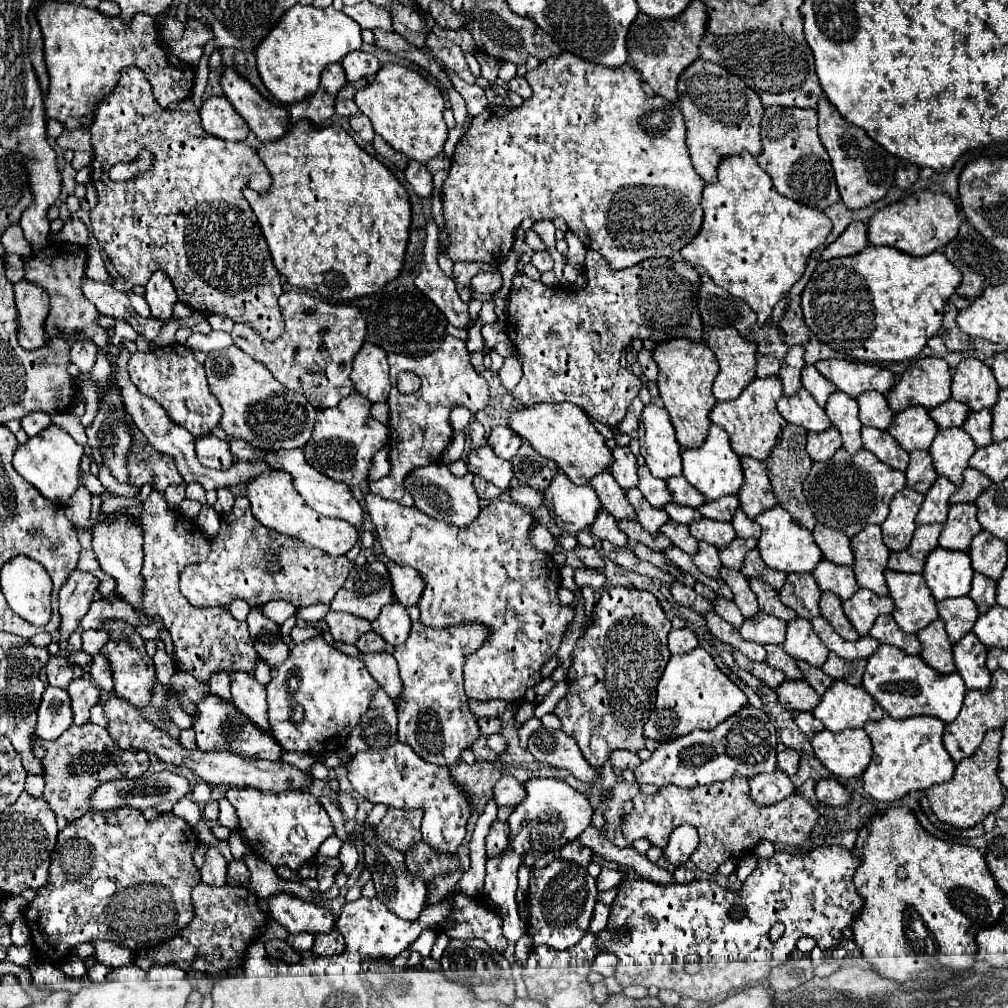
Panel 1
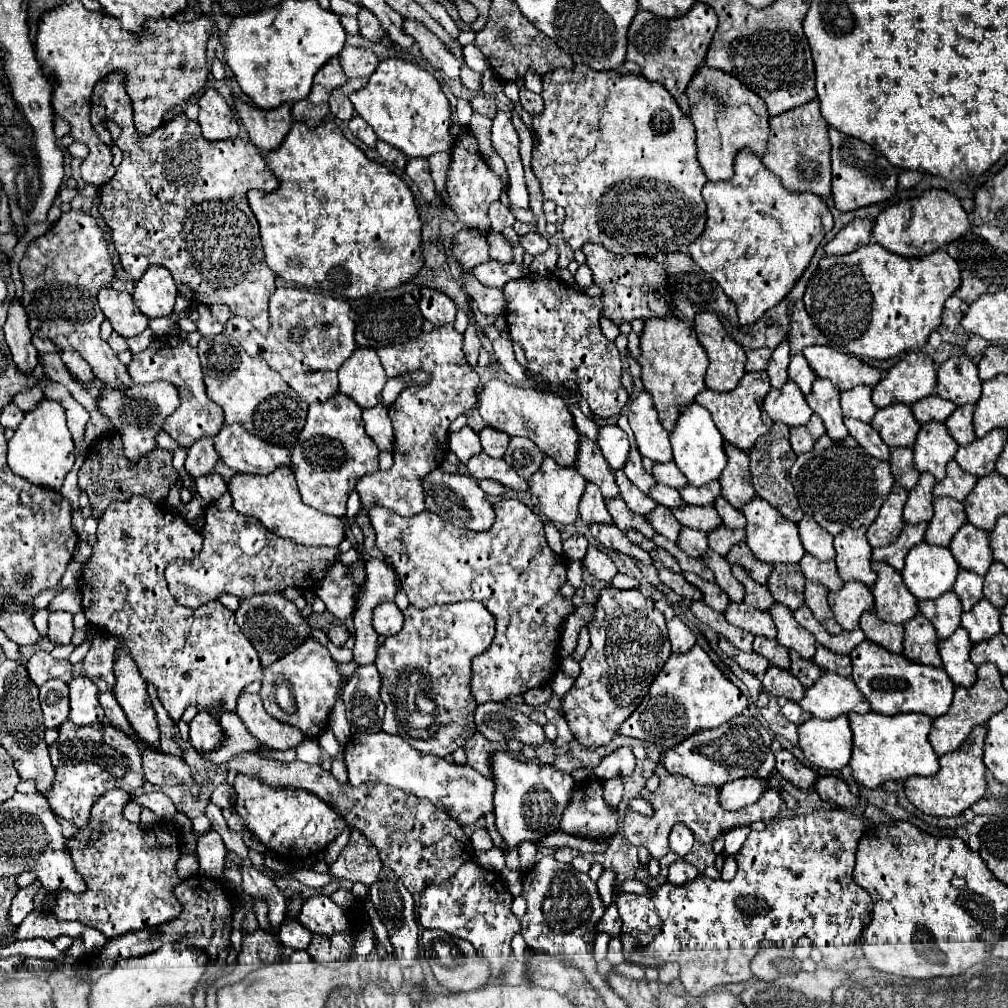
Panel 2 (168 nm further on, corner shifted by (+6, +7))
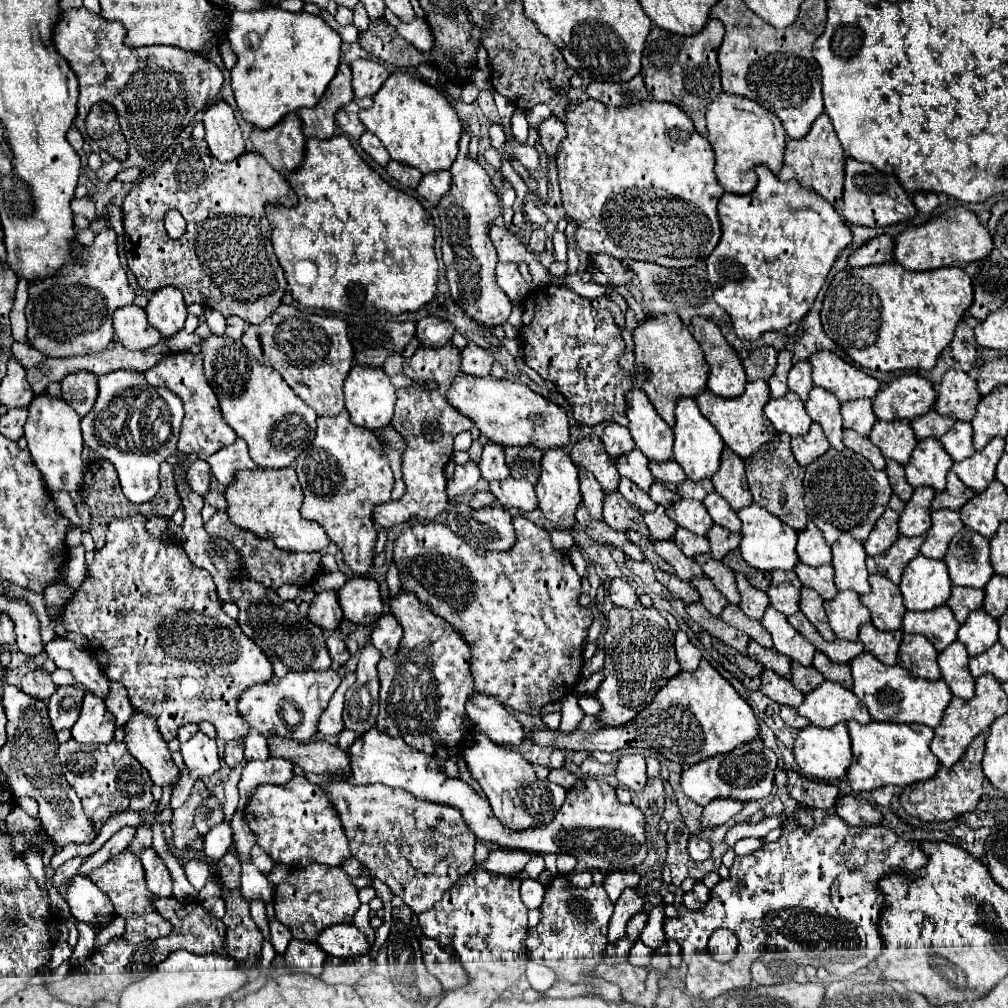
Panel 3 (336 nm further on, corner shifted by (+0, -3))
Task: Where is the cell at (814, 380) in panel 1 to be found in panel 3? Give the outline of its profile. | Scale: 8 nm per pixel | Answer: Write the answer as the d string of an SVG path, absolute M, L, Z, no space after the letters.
M801 360L789 372L789 390L795 392L795 394L799 394L799 398L805 402L811 388L813 388L811 364L809 364L809 360Z

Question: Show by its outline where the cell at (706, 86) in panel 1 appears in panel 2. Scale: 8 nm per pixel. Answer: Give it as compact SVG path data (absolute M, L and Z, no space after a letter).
M701 66L697 68L697 74L693 74L685 94L691 106L689 118L697 130L697 160L711 182L733 176L733 158L741 148L749 148L757 156L765 152L769 136L769 112L765 102L737 78L725 74L723 70Z

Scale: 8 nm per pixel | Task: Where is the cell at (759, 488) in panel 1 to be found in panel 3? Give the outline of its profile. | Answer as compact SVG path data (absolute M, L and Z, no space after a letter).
M729 448L723 450L719 472L715 472L711 482L735 512L753 502L745 482L745 462Z

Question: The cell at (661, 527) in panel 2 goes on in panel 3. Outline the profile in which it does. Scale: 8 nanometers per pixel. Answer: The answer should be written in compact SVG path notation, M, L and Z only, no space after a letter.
M657 506L655 512L643 514L643 518L645 518L645 524L649 528L649 536L653 540L667 540L677 530L677 524L665 514L663 506Z

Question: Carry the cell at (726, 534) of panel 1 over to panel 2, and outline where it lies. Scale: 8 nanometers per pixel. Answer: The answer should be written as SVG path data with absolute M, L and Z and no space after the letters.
M681 506L673 510L673 516L681 522L681 526L695 528L701 532L711 532L713 528L721 526L721 516L713 506Z

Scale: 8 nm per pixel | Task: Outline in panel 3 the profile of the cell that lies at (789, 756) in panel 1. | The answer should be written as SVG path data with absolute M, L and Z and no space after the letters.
M787 772L787 790L789 794L801 804L809 808L819 808L819 810L829 810L835 806L839 798L839 788L833 784L825 782L815 782L805 776L799 776L797 772Z

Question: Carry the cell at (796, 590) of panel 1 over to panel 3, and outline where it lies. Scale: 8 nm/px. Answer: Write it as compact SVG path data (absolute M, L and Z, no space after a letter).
M771 572L771 586L767 588L769 606L785 616L799 612L799 590L801 582L795 576L795 572Z

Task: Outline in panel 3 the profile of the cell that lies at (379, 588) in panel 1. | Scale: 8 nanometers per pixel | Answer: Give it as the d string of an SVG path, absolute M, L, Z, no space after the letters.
M335 590L319 592L309 604L307 620L323 630L335 630L335 626L339 626L339 622L343 620L343 612L337 602L337 592Z

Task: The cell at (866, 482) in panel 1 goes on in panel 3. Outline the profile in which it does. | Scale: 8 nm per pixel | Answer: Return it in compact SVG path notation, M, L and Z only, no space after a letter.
M829 448L821 458L809 464L805 468L803 486L809 518L819 526L829 544L833 544L843 532L849 532L853 538L865 542L893 494L887 474L875 470L863 456L851 452L849 448L841 452Z

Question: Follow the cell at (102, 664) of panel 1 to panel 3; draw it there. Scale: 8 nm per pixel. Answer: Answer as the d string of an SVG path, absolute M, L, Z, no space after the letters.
M109 682L109 696L105 698L105 706L115 716L117 728L123 728L133 714L131 702L127 700L127 692L125 692L123 684L119 684L119 682Z

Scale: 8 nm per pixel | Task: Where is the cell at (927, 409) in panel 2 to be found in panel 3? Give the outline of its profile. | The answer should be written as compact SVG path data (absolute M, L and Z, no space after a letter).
M931 410L925 416L919 416L915 420L911 420L911 428L915 432L917 440L925 440L925 438L941 438L945 432L949 432L953 428L955 420L941 416L939 412Z

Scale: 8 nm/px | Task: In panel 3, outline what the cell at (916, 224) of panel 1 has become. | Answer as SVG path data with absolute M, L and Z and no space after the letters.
M963 206L951 208L945 214L931 218L927 224L909 228L895 240L895 260L907 270L935 270L945 266L965 268L967 262L987 258L993 250L993 240L989 230L979 222L979 218Z

